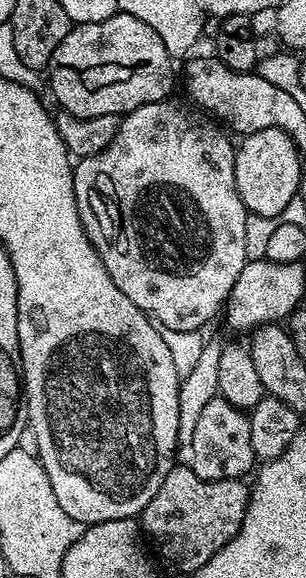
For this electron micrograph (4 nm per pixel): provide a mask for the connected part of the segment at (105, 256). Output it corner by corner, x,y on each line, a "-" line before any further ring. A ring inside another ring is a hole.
161,102
159,104
147,104
138,110
127,113
123,117
118,134
114,142
103,145
93,156
88,156
84,161
75,165
72,180
78,189
78,199
85,209
88,208
96,216
90,214
84,216
84,228
88,231
88,237
92,239
96,253
102,258
110,278
161,329
169,328
176,331
192,331
203,329
203,324
208,324
216,315
221,315
222,309
227,305
228,296
232,293
234,282
238,282
238,274
242,274
244,265
248,263
246,256
245,233
246,220
249,215
248,207
242,202
238,194
238,186
234,178
234,162
236,161
236,148
231,144
214,125
203,111
195,107
183,108
173,102

